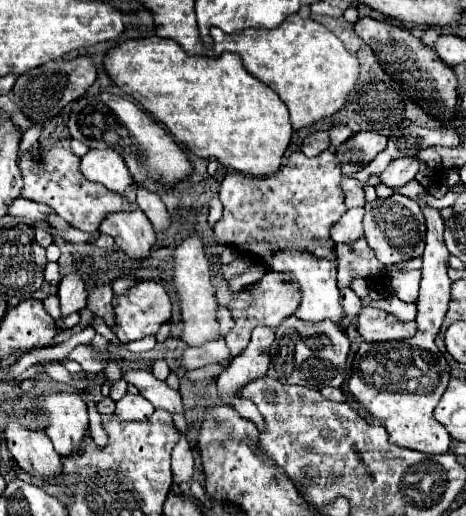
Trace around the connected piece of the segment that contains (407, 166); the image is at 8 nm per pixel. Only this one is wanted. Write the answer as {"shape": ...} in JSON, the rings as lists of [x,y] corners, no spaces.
{"shape":[[[400,157],[396,161],[392,161],[386,171],[380,173],[380,183],[398,189],[404,187],[406,183],[410,183],[414,179],[414,175],[418,173],[418,159],[414,157]]]}

